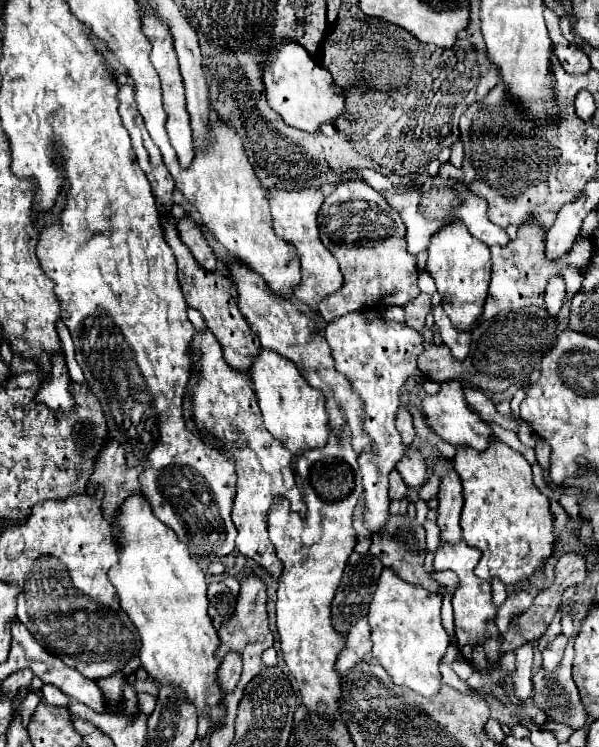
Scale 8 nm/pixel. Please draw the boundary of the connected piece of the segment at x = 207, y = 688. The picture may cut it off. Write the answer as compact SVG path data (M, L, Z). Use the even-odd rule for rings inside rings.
M131 496L123 502L121 514L113 524L113 532L119 544L119 562L113 570L109 570L109 578L117 588L121 610L131 618L141 636L141 666L145 672L163 686L177 686L183 690L185 698L195 704L197 716L207 716L211 720L211 730L217 730L225 722L225 706L223 706L223 688L217 678L217 670L221 662L215 658L217 646L221 644L217 628L213 626L207 614L207 582L201 566L189 556L189 550L183 542L177 540L173 530L159 522L143 496Z

